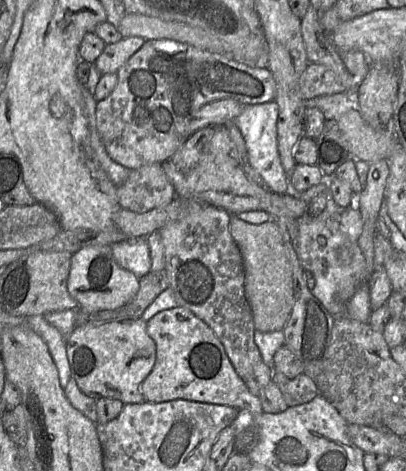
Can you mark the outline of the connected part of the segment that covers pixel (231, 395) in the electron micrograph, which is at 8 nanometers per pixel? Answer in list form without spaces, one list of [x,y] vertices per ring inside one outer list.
[[[177,306],[163,310],[147,322],[147,334],[155,342],[156,359],[152,371],[141,384],[141,392],[151,403],[184,399],[227,405],[261,415],[262,404],[237,374],[213,330],[189,309]]]

